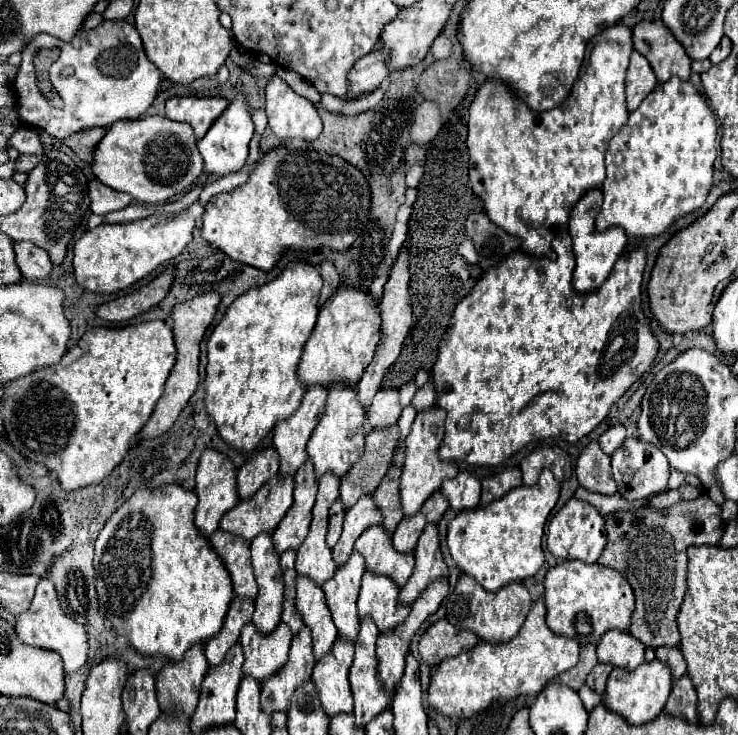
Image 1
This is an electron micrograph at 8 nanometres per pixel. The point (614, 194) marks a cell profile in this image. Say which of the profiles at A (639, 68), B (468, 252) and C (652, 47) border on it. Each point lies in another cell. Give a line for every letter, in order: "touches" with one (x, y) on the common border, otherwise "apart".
A: touches (644, 98)
B: apart
C: touches (674, 76)

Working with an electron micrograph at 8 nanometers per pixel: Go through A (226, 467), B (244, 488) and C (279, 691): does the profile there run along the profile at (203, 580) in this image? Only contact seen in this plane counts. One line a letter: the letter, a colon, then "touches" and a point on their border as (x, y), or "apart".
A: touches (194, 518)
B: apart
C: apart

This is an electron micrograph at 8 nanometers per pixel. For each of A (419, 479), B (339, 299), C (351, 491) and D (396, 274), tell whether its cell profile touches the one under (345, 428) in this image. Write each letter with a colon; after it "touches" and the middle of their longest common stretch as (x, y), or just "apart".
A: apart
B: touches (341, 385)
C: touches (360, 456)
D: touches (358, 402)

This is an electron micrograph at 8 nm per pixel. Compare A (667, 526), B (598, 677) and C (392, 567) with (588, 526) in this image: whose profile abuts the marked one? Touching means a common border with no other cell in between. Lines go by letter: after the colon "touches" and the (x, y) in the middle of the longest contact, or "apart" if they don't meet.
A: touches (606, 540)
B: apart
C: apart

